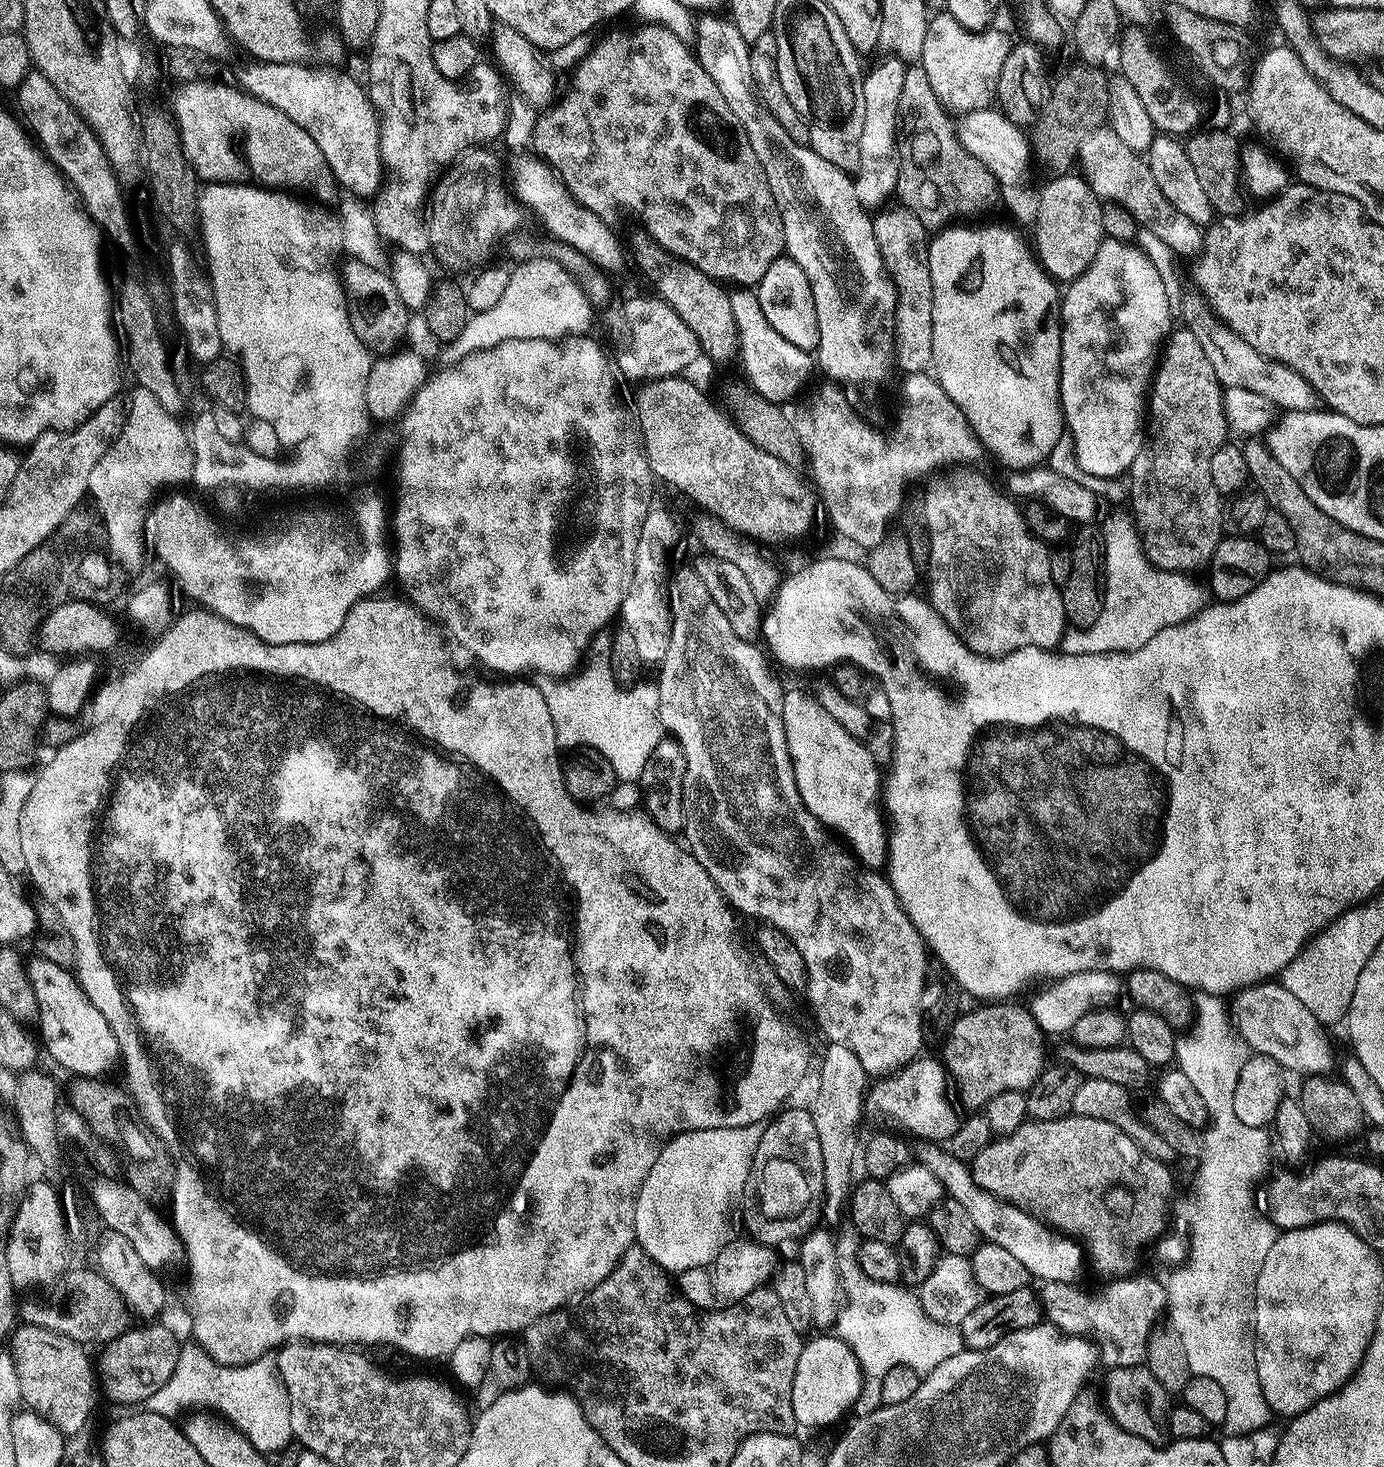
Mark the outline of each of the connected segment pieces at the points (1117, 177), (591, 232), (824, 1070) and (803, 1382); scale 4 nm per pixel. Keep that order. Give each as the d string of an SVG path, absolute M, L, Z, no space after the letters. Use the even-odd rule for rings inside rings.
M1112 127L1096 128L1086 138L1086 142L1082 142L1078 168L1084 181L1101 201L1113 200L1114 203L1121 204L1130 215L1136 216L1137 225L1141 229L1150 231L1166 242L1177 257L1195 258L1200 255L1200 249L1204 247L1205 229L1190 222L1190 218L1178 214L1178 210L1166 202L1166 194L1158 190L1158 182L1154 182L1154 174L1150 174L1147 159L1141 153L1130 150L1130 146L1118 138Z
M526 154L513 155L516 157L512 160L512 168L510 164L510 188L515 199L544 223L544 228L548 231L545 233L549 237L568 243L608 274L620 271L624 266L622 246L616 241L615 234L608 229L609 221L576 201L547 161L535 154L522 155Z
M843 1041L829 1043L824 1052L818 1090L810 1103L818 1142L822 1151L824 1207L822 1216L827 1225L833 1226L843 1213L854 1186L852 1164L858 1156L858 1128L862 1118L862 1106L868 1088L868 1075L858 1056Z
M820 1334L818 1338L809 1339L799 1355L791 1391L797 1425L802 1428L822 1428L840 1417L843 1419L853 1409L861 1382L858 1360L843 1339L834 1334Z

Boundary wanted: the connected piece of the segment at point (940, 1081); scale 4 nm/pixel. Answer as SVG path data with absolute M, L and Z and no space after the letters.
M917 1058L898 1072L877 1079L867 1093L867 1103L880 1112L893 1116L908 1131L920 1136L924 1142L947 1142L956 1132L961 1117L956 1117L956 1108L948 1101L948 1076L945 1065L939 1059Z

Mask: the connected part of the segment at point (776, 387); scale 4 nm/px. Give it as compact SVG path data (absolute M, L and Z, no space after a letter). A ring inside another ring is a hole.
M746 286L735 287L729 291L729 298L739 332L738 358L742 360L749 387L770 402L786 404L805 384L812 368L814 372L813 355L807 349L787 342L786 338L771 326L753 289Z

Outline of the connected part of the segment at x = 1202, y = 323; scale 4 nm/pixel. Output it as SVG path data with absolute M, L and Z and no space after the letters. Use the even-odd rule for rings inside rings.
M1195 299L1185 306L1182 324L1202 346L1206 359L1210 361L1210 366L1214 366L1214 374L1218 374L1224 388L1254 390L1254 394L1262 394L1262 398L1284 412L1314 412L1321 407L1320 395L1314 390L1314 386L1310 386L1310 382L1306 382L1306 378L1302 378L1302 374L1254 350L1254 346L1250 346L1246 338L1225 326L1203 299Z

